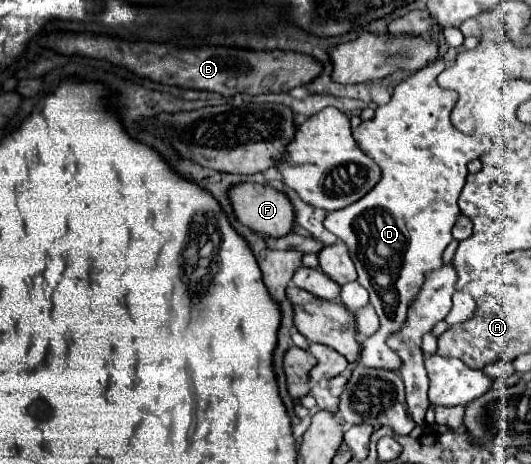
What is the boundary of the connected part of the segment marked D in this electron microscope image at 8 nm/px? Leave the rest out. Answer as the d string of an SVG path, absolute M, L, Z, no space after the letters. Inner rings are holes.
M437 60L435 64L415 72L413 76L397 84L393 90L391 102L385 106L379 106L375 110L373 120L363 122L359 128L353 130L357 144L381 166L383 174L377 186L369 194L365 194L359 202L343 210L329 212L325 218L325 228L347 244L359 274L357 282L367 288L369 302L373 304L381 320L379 330L361 342L363 344L361 364L365 368L385 368L385 370L399 372L401 358L385 344L385 338L389 338L395 332L395 328L401 328L405 324L409 304L417 298L417 292L421 290L425 276L443 266L443 252L453 240L451 230L457 218L461 216L457 198L469 174L467 164L491 150L491 146L483 138L467 136L453 128L449 116L457 102L457 92L445 90L437 84L437 76L439 72L443 72L443 68L445 64Z

